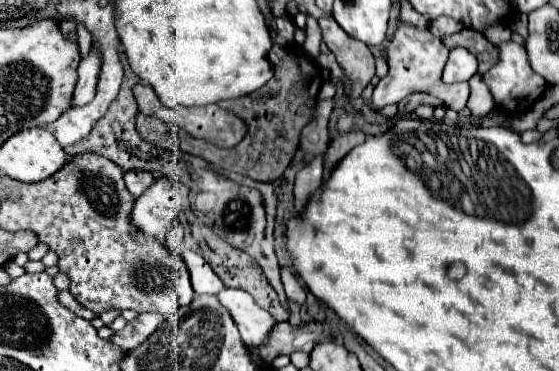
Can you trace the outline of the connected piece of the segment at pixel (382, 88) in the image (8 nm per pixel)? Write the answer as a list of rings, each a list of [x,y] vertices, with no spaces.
[[[396,21],[394,35],[390,39],[390,45],[386,49],[386,59],[388,59],[388,75],[380,79],[380,83],[374,87],[372,103],[374,107],[384,107],[390,103],[398,103],[400,99],[408,97],[414,91],[424,91],[439,99],[448,109],[461,111],[466,107],[468,95],[470,95],[470,86],[468,82],[461,85],[447,85],[440,81],[444,63],[448,59],[448,47],[438,39],[428,27],[420,29],[416,25]]]

